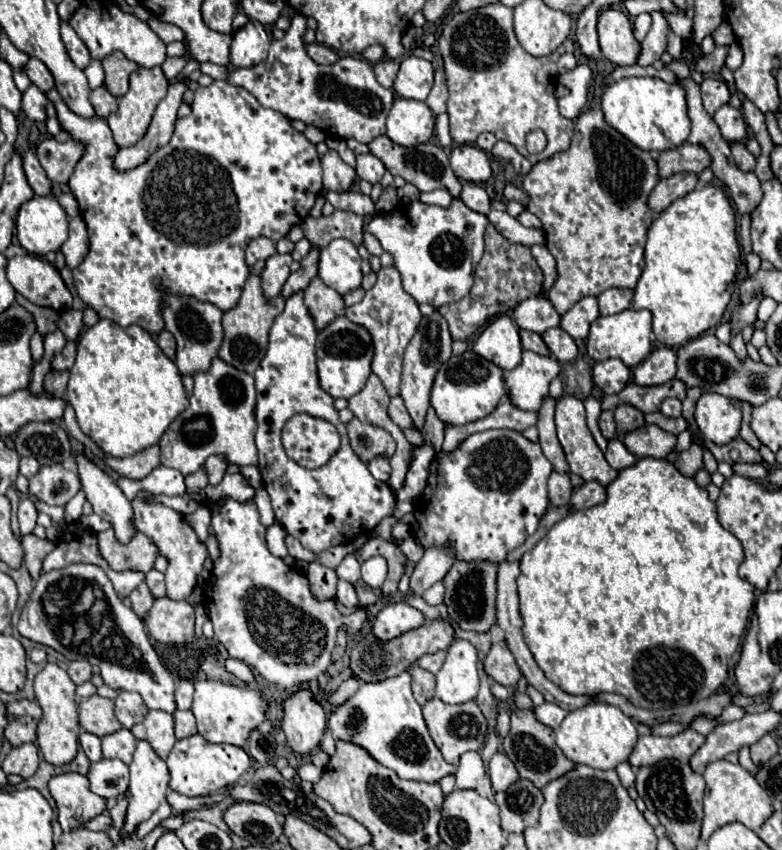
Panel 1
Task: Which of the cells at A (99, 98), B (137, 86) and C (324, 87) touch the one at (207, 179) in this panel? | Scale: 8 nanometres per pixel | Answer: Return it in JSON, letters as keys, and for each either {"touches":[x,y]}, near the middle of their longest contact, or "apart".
{"A":{"touches":[100,117]},"B":{"touches":[112,134]},"C":{"touches":[258,100]}}

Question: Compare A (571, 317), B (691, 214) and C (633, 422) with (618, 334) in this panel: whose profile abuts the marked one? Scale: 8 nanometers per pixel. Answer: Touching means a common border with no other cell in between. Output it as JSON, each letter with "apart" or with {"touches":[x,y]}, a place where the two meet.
{"A":{"touches":[590,326]},"B":{"touches":[651,319]},"C":"apart"}

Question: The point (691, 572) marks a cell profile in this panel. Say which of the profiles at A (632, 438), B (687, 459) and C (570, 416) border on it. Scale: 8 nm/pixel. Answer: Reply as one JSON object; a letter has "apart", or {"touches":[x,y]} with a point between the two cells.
{"A":{"touches":[651,456]},"B":{"touches":[677,469]},"C":{"touches":[613,479]}}

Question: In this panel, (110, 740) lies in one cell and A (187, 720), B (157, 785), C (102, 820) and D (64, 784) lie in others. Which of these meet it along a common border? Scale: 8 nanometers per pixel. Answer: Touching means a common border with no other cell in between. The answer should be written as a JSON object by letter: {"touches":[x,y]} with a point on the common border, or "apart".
{"A":"apart","B":{"touches":[133,752]},"C":"apart","D":"apart"}

